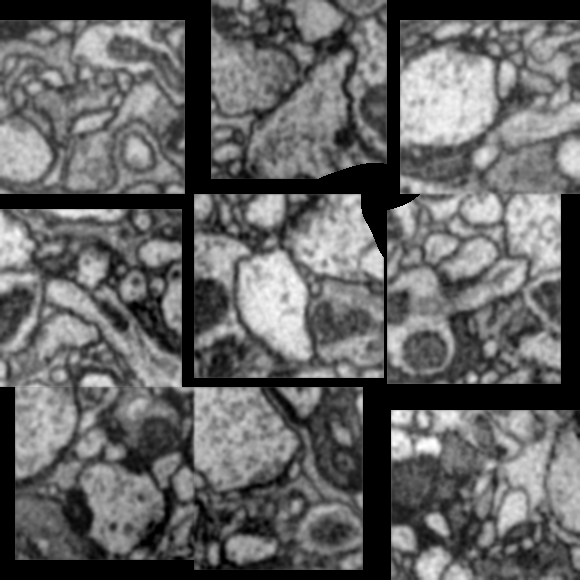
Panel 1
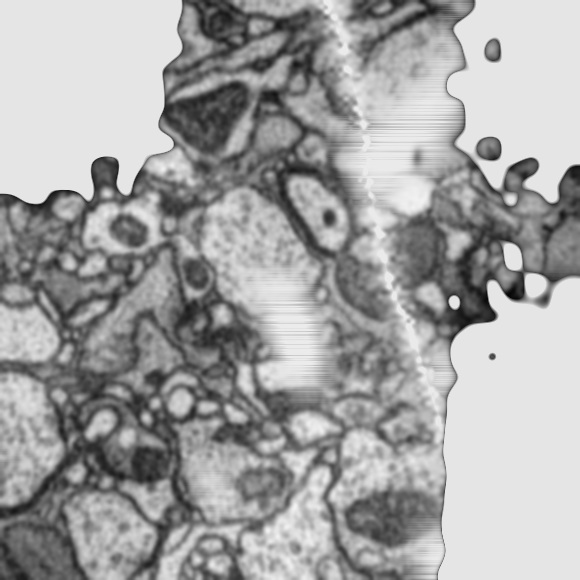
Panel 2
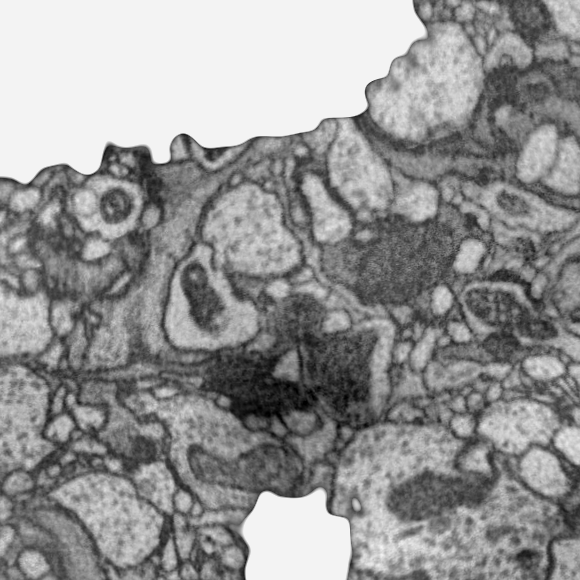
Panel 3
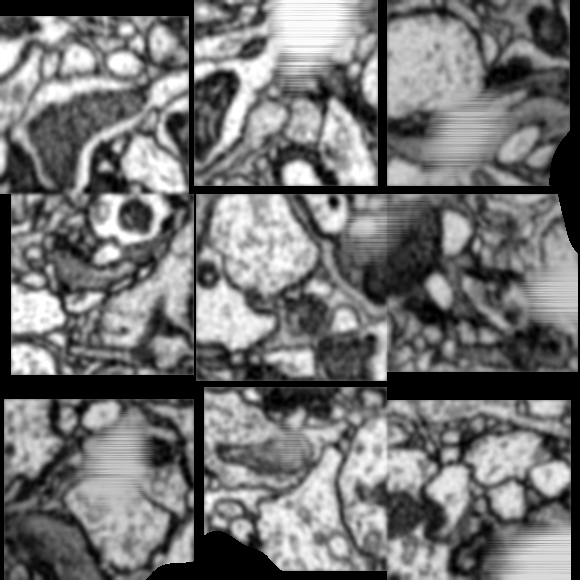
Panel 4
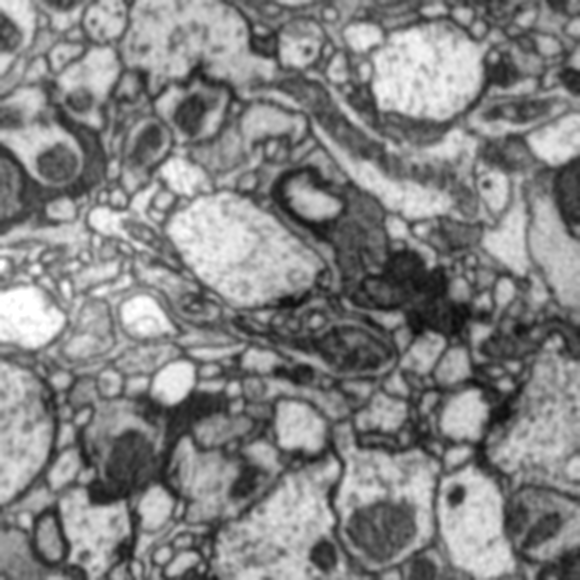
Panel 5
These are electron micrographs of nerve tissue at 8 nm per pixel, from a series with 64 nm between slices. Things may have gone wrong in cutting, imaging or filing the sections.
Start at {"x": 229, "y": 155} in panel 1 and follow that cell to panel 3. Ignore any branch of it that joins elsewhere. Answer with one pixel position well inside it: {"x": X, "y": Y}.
{"x": 233, "y": 558}

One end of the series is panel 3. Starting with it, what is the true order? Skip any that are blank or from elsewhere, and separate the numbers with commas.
3, 4, 2, 1, 5

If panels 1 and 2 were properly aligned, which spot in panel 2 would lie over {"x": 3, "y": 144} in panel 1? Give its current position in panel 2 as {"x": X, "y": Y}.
{"x": 15, "y": 328}

